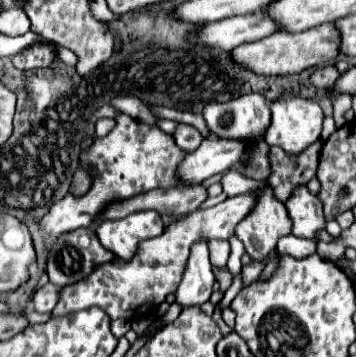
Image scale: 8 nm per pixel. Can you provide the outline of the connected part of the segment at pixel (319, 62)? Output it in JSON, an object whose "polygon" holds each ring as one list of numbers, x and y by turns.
{"polygon":[[330,22,330,24,322,24,322,26,316,26,316,28,298,32,298,34,292,34,292,32,278,34,276,32,262,40,242,44,232,52,232,58,238,64,248,66,256,74,298,74,308,68,324,66,324,64,332,62,338,54,340,54,340,32]]}

